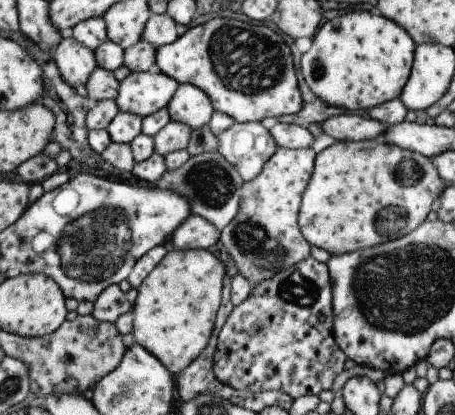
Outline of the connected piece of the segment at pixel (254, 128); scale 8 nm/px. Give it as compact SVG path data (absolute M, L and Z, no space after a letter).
M257 121L234 122L216 137L216 152L235 167L243 181L253 180L277 147L269 131Z

